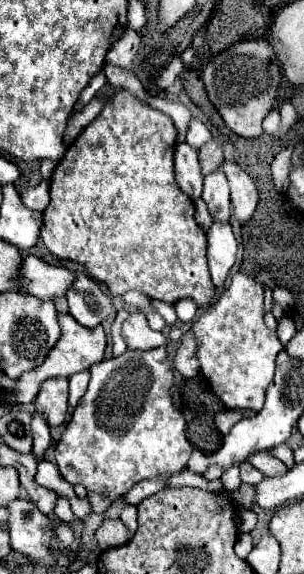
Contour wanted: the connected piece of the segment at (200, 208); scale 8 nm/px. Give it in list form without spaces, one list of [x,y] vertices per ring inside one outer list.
[[[203,199],[195,201],[195,219],[197,219],[197,223],[199,223],[203,229],[209,229],[211,223],[213,223],[213,217],[209,215],[207,205],[203,203]]]

